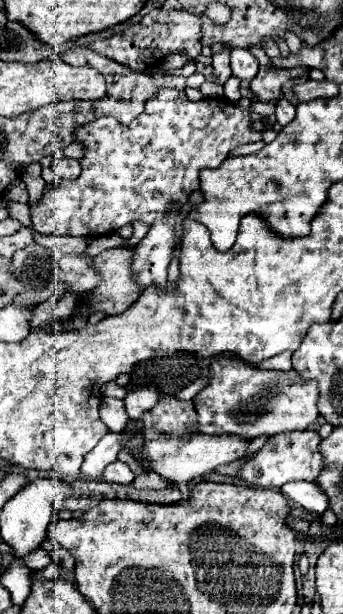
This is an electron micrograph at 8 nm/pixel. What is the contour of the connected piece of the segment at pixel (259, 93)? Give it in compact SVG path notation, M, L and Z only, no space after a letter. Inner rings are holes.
M256 46L254 50L250 50L258 62L260 62L260 72L256 74L256 80L250 82L250 90L254 92L254 96L260 100L260 102L272 102L272 100L278 100L282 96L282 84L288 80L288 78L294 78L294 76L302 76L308 72L306 66L298 66L294 70L274 70L272 64L270 64L270 58L266 56L266 52Z

